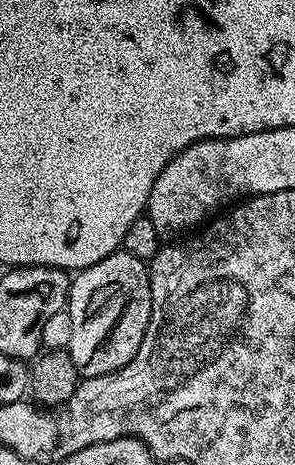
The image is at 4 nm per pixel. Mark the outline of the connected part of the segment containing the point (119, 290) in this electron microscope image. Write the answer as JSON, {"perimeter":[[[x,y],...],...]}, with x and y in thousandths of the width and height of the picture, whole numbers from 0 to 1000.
{"perimeter":[[[417,535],[380,540],[342,566],[288,574],[244,594],[234,613],[234,712],[247,718],[241,761],[264,809],[305,815],[400,798],[471,751],[498,690],[512,682],[512,613],[495,559],[458,553]]]}

